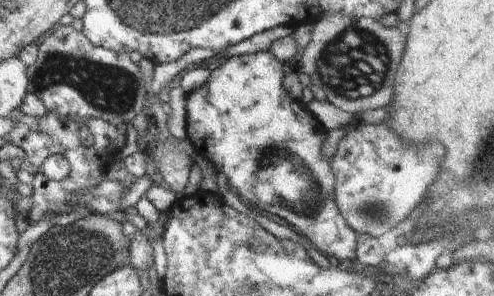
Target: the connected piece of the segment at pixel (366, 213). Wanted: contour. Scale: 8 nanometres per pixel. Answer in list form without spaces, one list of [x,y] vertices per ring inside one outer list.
[[[354,122],[353,127],[349,127],[339,141],[337,153],[329,159],[335,177],[335,198],[339,212],[355,233],[360,232],[377,240],[406,219],[417,219],[422,211],[419,203],[425,199],[429,185],[439,173],[441,157],[443,147],[439,143],[415,149],[407,147],[399,139],[399,135],[389,131],[383,123],[366,125],[363,122]]]

